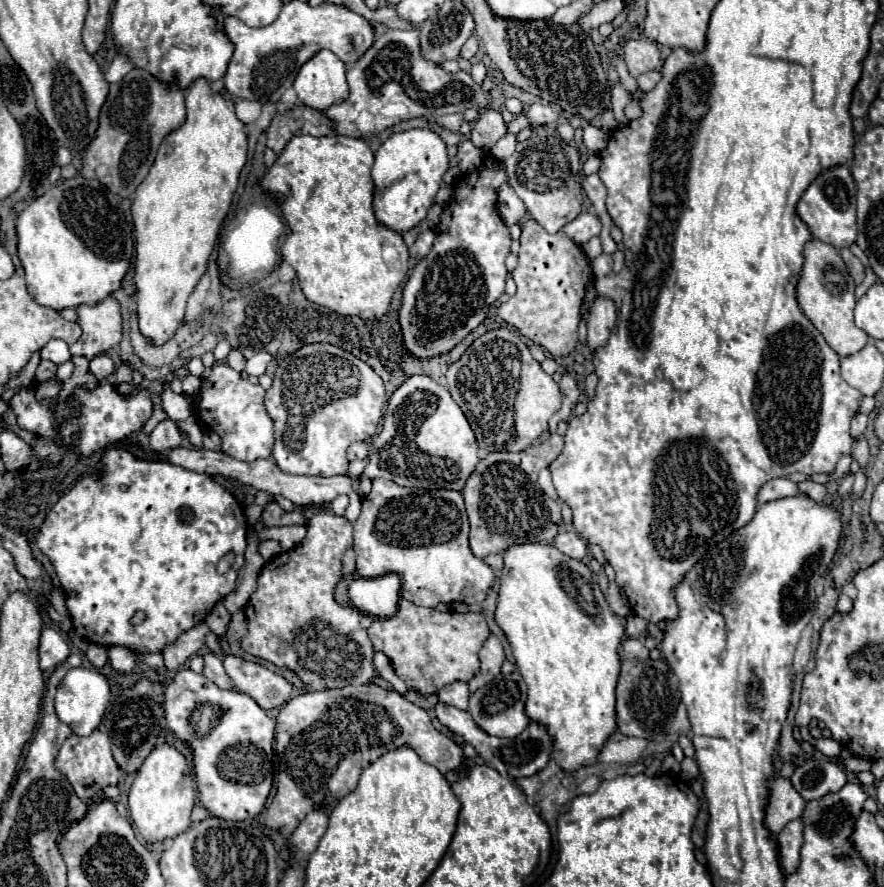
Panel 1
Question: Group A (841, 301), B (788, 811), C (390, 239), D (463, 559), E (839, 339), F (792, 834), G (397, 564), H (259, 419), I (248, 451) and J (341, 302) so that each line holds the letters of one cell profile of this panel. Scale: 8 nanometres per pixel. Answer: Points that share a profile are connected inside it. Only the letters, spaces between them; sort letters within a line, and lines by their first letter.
A E
B
C J
D G
F
H I

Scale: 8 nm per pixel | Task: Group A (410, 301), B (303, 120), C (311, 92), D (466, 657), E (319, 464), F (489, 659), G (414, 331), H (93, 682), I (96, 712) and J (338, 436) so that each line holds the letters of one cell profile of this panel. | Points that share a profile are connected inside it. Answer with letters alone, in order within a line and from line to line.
A G
B
C
D
E J
F
H I

